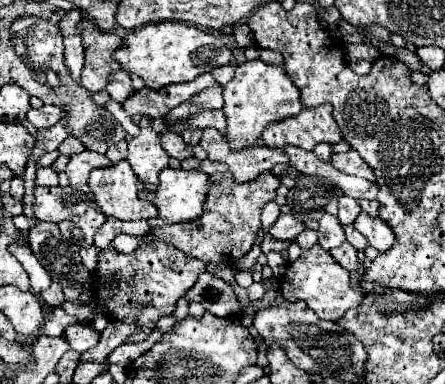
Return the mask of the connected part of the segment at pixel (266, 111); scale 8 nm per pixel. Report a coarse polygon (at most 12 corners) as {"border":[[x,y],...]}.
{"border":[[239,64],[223,90],[225,140],[253,148],[303,108],[281,66]]}

